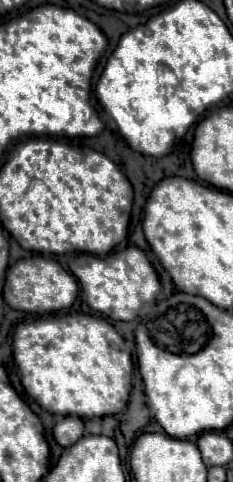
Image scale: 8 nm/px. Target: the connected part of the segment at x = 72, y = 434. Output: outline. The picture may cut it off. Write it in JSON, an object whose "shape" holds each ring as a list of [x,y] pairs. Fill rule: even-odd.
{"shape":[[[66,415],[66,417],[58,417],[56,425],[54,425],[54,439],[62,445],[62,447],[70,447],[72,443],[76,443],[84,433],[84,423],[78,415]]]}

